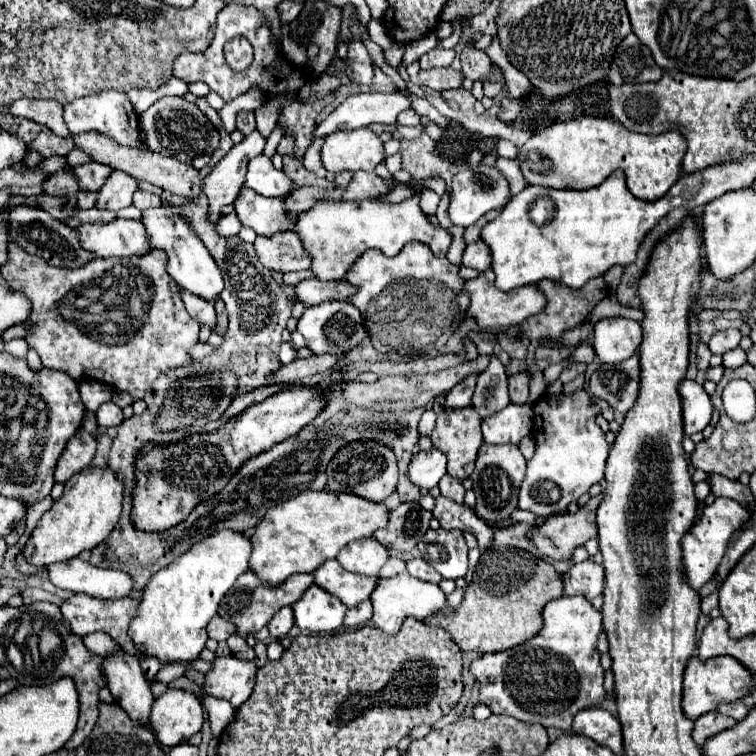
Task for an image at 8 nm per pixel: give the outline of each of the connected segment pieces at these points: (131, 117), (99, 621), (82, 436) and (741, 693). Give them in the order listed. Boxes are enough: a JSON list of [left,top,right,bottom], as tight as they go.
[[64,90,140,148],[60,594,142,658],[54,430,96,484],[682,656,752,720]]

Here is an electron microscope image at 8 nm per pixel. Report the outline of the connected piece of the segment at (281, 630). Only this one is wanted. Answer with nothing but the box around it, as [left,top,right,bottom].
[268,606,294,638]

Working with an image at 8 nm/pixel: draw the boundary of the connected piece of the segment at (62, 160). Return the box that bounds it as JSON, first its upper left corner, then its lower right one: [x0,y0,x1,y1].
[38,156,68,174]

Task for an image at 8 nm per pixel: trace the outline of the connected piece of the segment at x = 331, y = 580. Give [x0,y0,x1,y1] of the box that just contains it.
[314,560,376,608]

